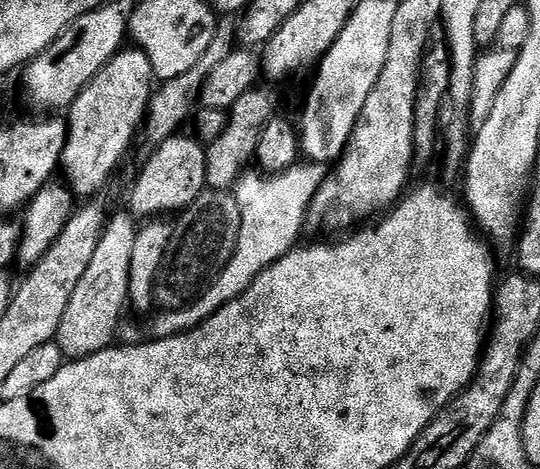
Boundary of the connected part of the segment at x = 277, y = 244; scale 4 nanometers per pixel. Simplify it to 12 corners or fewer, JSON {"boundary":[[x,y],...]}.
{"boundary":[[329,171],[245,172],[234,254],[191,304],[121,323],[121,345],[194,330],[301,243]]}

